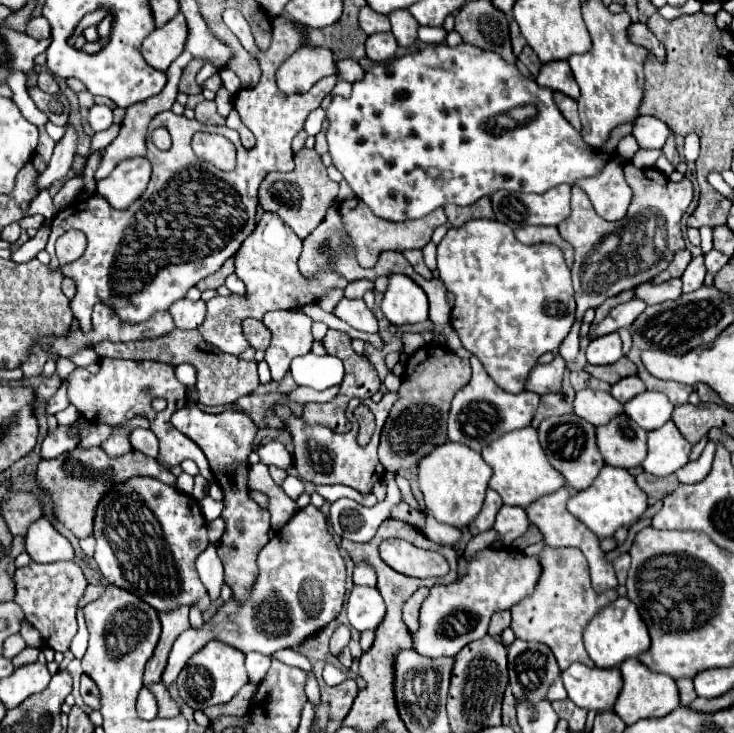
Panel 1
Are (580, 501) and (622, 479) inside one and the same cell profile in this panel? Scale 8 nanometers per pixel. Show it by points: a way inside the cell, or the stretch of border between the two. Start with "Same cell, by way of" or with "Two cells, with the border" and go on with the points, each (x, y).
Same cell, by way of (581, 501)

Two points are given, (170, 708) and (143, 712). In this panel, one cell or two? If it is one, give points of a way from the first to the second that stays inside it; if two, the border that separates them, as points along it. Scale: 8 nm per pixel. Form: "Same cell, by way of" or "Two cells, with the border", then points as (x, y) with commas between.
Two cells, with the border (145, 686), (148, 690), (150, 690), (150, 692), (153, 692), (153, 695), (157, 700), (157, 717)

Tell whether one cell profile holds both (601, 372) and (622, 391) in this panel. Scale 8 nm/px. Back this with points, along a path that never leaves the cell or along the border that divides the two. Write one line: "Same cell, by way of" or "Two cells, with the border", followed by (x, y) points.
Two cells, with the border (612, 385), (616, 384), (616, 382), (619, 382), (620, 380), (623, 380), (624, 378), (638, 375)

